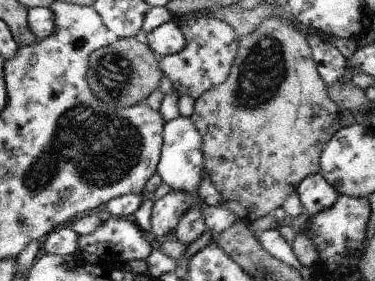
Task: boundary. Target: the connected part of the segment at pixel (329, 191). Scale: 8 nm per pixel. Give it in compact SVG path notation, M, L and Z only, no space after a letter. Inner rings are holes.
M320 173L306 177L297 186L296 193L302 202L304 213L309 216L316 216L322 211L330 210L339 199L338 191L325 181Z

